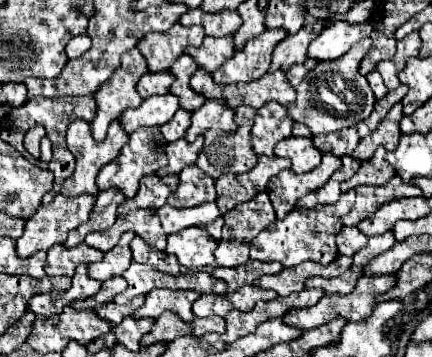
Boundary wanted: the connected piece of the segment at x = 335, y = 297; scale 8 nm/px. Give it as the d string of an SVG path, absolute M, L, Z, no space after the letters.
M362 274L360 280L358 280L358 284L356 284L356 288L354 288L350 294L346 294L346 296L342 296L342 294L328 294L326 298L322 298L318 304L310 306L310 308L290 310L290 312L284 316L284 320L286 320L286 324L298 326L298 328L302 328L302 330L312 330L312 328L316 328L316 326L322 326L322 324L330 322L330 320L336 318L336 316L344 316L348 322L362 322L362 320L366 320L366 318L372 314L374 306L378 306L378 298L380 298L384 292L388 292L388 290L392 290L392 288L396 286L396 280L398 280L396 274L382 274L382 276Z

